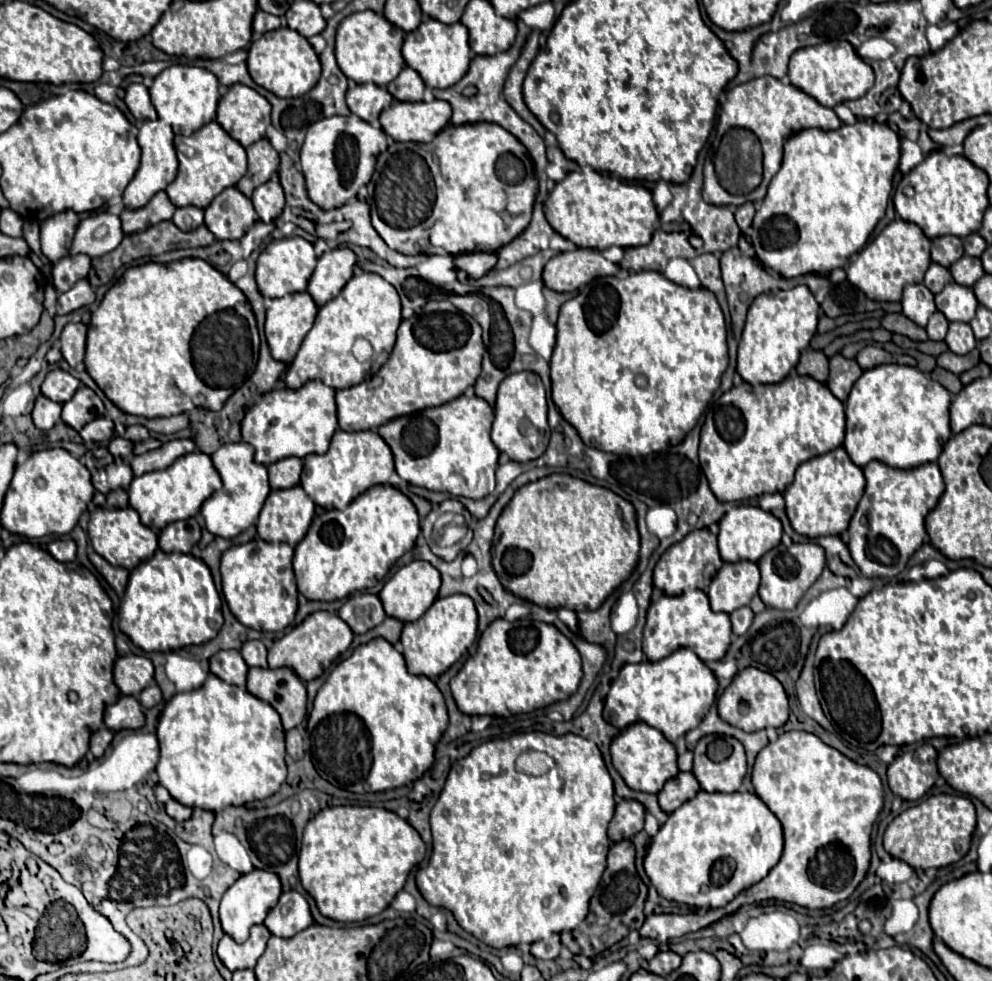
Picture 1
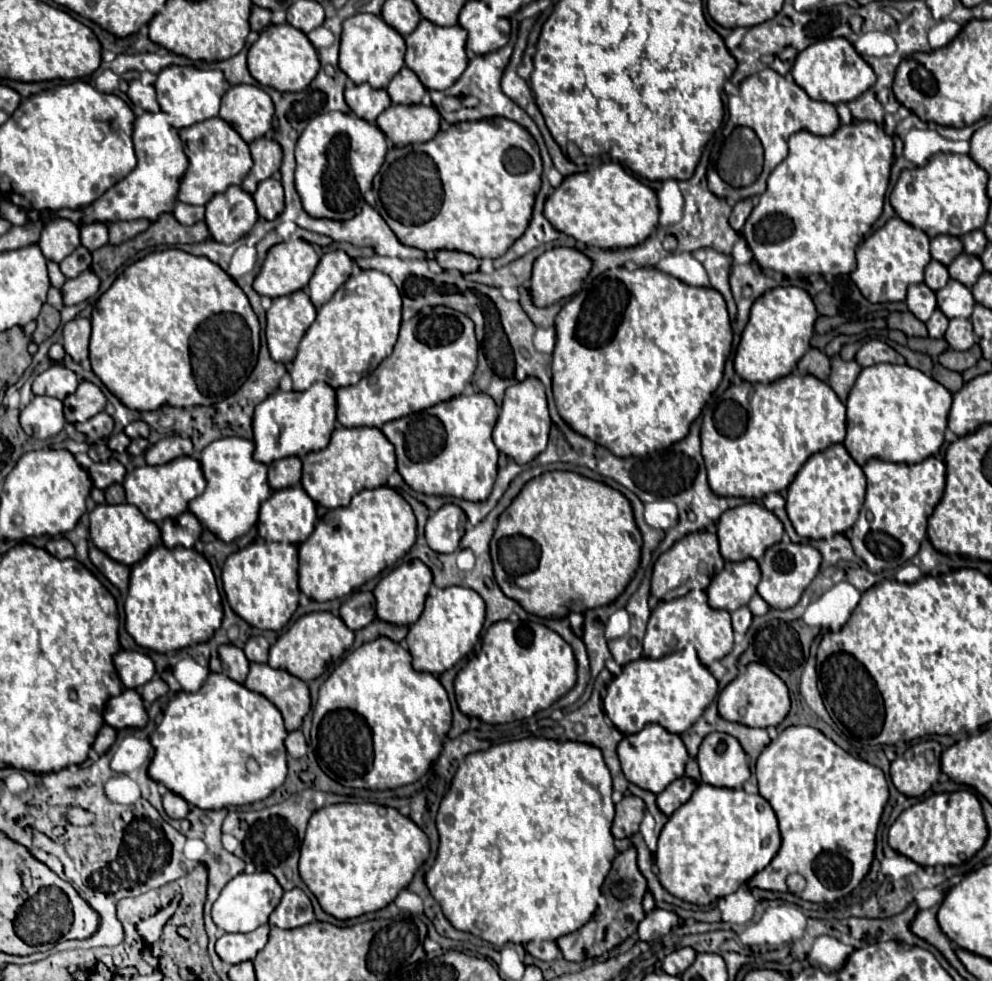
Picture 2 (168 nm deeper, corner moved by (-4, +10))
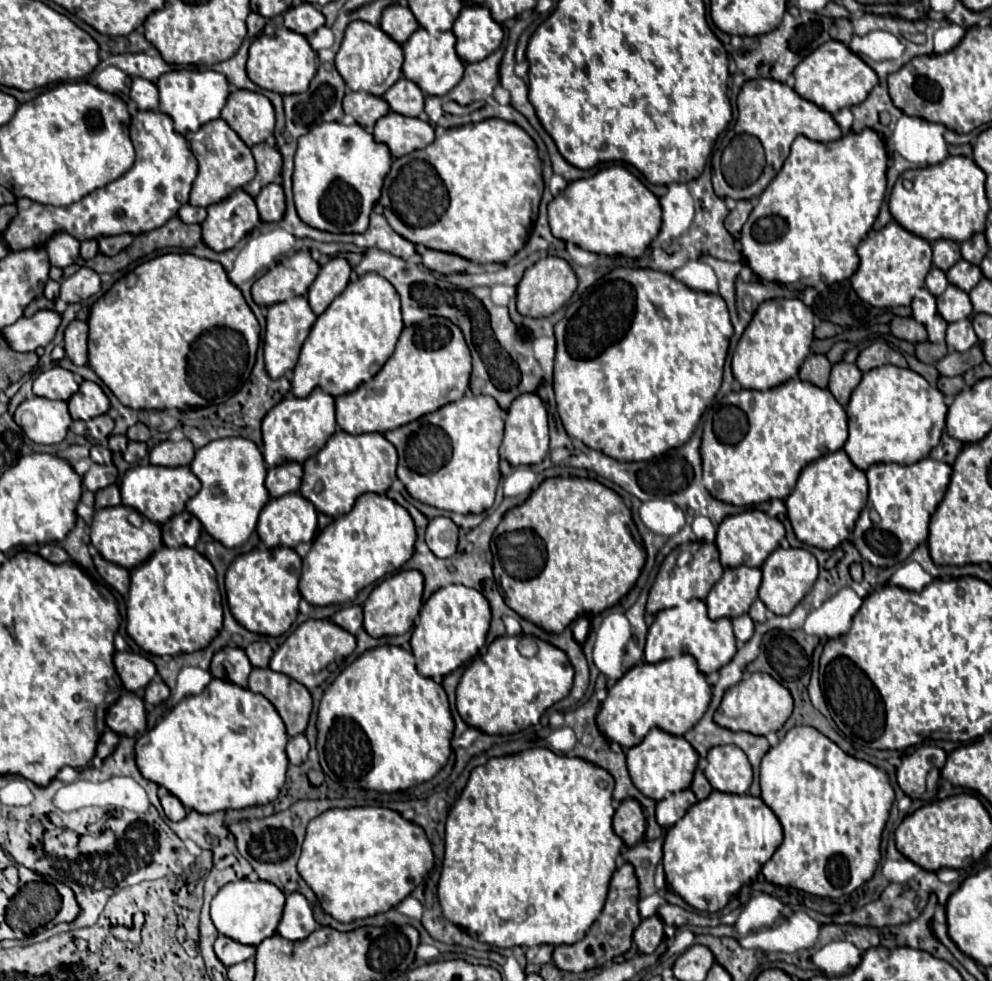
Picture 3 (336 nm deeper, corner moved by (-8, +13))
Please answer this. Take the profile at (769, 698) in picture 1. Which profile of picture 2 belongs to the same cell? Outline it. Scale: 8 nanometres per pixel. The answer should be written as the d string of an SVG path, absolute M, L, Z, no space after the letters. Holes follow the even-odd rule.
M761 663L747 665L745 673L737 675L719 693L719 715L731 723L741 723L747 727L769 727L769 725L777 727L787 713L789 713L787 685Z

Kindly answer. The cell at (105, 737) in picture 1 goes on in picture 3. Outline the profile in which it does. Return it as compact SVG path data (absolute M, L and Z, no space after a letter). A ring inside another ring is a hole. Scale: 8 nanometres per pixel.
M105 730L101 740L99 740L99 744L97 744L97 756L99 758L107 758L115 750L117 740L119 740L119 736L113 730Z

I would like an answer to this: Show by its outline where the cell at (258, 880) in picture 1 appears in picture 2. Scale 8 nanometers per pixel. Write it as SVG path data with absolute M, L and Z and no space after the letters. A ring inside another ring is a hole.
M239 873L237 877L233 877L221 891L219 899L213 903L211 909L211 917L213 923L223 929L225 933L249 933L255 931L259 925L265 925L269 915L273 913L273 909L279 905L283 895L281 885L275 881L275 877L271 877L271 873Z

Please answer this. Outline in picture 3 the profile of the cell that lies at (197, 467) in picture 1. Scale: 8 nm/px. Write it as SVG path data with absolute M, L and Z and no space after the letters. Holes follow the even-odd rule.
M133 466L127 470L127 474L121 480L121 500L125 506L135 508L139 514L149 518L155 524L167 522L171 516L181 514L185 510L185 504L189 498L193 498L201 490L199 478L191 474L189 466Z

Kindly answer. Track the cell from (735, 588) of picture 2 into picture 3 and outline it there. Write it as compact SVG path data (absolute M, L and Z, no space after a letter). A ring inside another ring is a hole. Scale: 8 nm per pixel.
M751 566L725 568L721 580L711 588L705 598L709 618L735 618L749 612L749 606L757 598L761 584L761 570Z

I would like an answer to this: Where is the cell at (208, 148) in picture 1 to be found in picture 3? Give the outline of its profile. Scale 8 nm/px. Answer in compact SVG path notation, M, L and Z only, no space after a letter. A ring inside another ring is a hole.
M211 120L203 124L197 132L185 134L185 138L199 162L199 174L193 182L189 204L207 208L209 204L227 198L233 190L243 188L255 176L255 160L249 146L237 136L235 130L231 130L231 126L225 120Z

